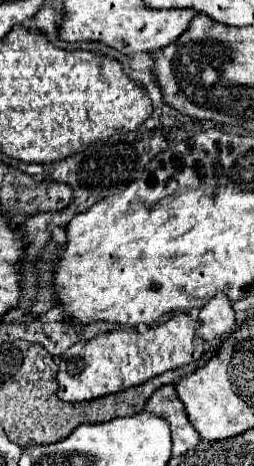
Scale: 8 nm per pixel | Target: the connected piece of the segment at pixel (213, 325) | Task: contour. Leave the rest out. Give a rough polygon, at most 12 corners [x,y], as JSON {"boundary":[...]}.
{"boundary":[[224,293],[200,309],[200,337],[230,333],[234,309]]}

